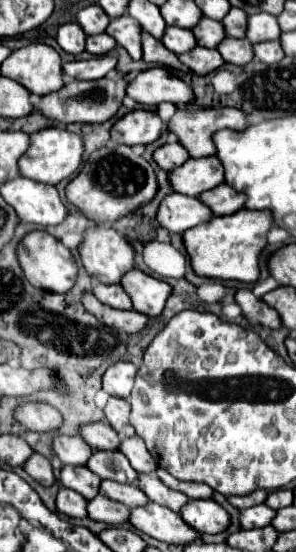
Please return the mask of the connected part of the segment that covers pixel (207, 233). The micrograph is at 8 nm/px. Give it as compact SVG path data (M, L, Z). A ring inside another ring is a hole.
M240 209L232 215L212 217L208 223L188 229L184 233L184 247L190 255L194 273L222 281L256 283L260 277L260 253L268 245L268 233L272 227L274 223L268 211Z

